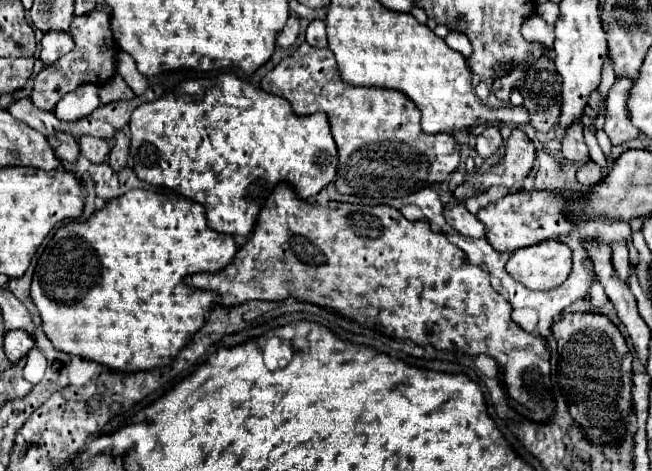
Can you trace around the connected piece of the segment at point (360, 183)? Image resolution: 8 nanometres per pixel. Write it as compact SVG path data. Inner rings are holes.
M300 44L300 48L284 58L274 70L270 70L264 78L260 88L268 94L276 94L286 98L292 104L296 116L308 116L318 110L326 112L332 136L338 144L338 174L336 174L336 188L340 194L356 194L368 198L398 198L414 194L424 186L432 186L444 182L460 164L460 144L450 134L424 134L420 128L420 114L416 106L406 98L402 92L388 90L388 88L374 88L374 86L352 86L346 84L334 60L330 48L314 48L310 44Z

